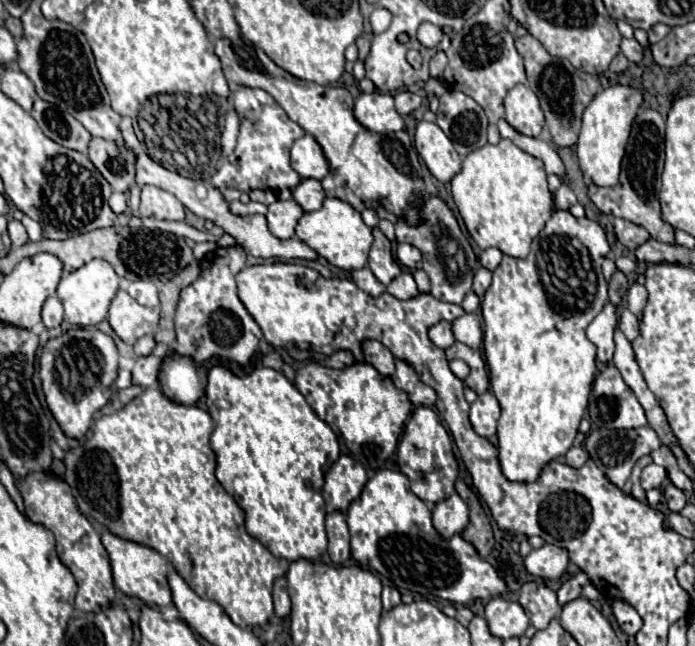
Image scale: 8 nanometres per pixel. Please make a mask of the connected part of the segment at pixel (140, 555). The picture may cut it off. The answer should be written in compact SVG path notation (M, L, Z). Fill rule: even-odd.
M102 530L100 538L104 548L108 550L112 576L114 576L114 586L118 590L122 590L126 596L140 598L146 604L158 604L158 606L172 604L170 588L168 588L168 582L166 582L168 564L166 564L164 556L160 556L156 550L152 550L152 548L148 548L144 544L136 544L136 542L118 538L108 530Z

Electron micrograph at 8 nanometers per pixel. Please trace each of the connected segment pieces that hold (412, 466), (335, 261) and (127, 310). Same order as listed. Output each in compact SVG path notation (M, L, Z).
M418 406L402 434L402 440L398 444L398 458L406 464L408 470L412 470L418 478L418 484L410 484L412 492L430 504L438 504L440 500L446 500L454 492L454 480L458 476L458 462L452 450L452 438L448 430L442 426L440 416L426 406Z
M326 198L322 208L306 212L296 226L296 236L308 244L318 256L342 270L358 270L368 262L368 250L372 244L372 230L364 224L360 212L338 198Z
M118 290L108 310L110 326L128 344L134 344L138 338L146 334L152 334L156 330L158 316L160 316L158 308L148 308L138 304L124 290Z

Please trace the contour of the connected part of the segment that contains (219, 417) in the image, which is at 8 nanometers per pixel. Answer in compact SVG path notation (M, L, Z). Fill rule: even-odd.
M214 366L210 372L208 372L208 386L206 386L206 406L208 406L208 412L212 416L212 420L216 422L216 430L212 432L212 438L210 438L210 444L212 444L212 450L216 452L218 456L218 468L216 468L216 478L218 482L226 488L228 494L234 496L234 500L240 504L240 508L246 512L246 530L258 538L276 558L282 558L286 562L292 562L292 560L318 560L324 552L326 552L326 546L328 546L328 538L326 538L326 530L324 530L324 518L326 518L326 508L324 508L324 498L322 498L322 486L324 486L324 472L340 458L340 442L338 442L338 436L334 434L334 430L324 422L320 420L314 410L308 406L306 398L298 392L298 388L282 374L282 372L276 372L272 368L256 368L250 376L244 376L244 378L238 378L234 376L230 370L222 368L222 366Z

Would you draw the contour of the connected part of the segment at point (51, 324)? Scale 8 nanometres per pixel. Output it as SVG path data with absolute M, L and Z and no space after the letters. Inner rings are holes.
M56 296L48 298L42 308L42 322L46 328L58 328L64 320L64 308Z

